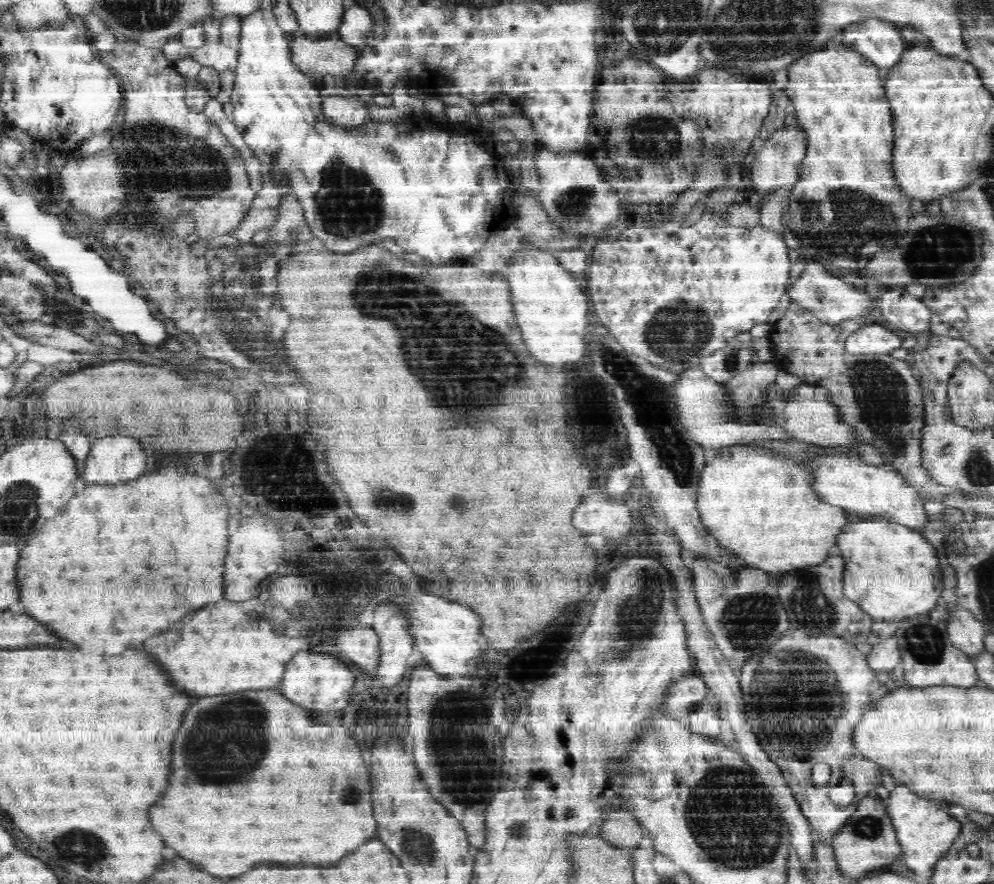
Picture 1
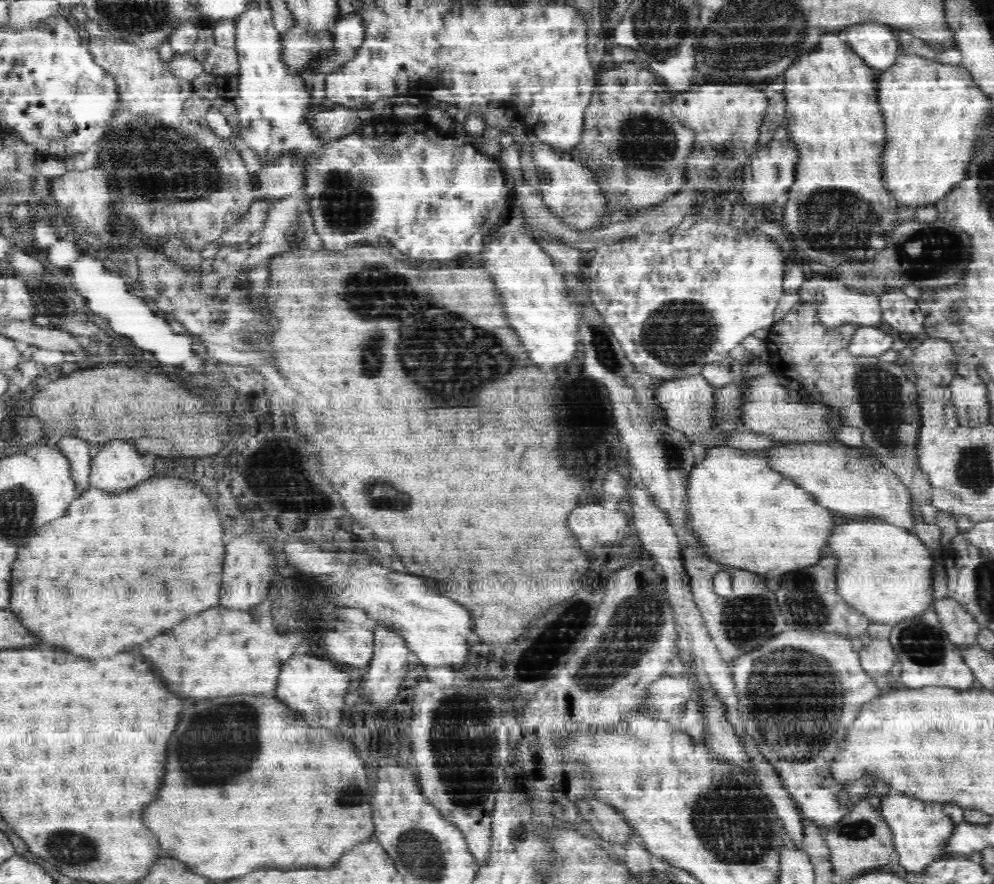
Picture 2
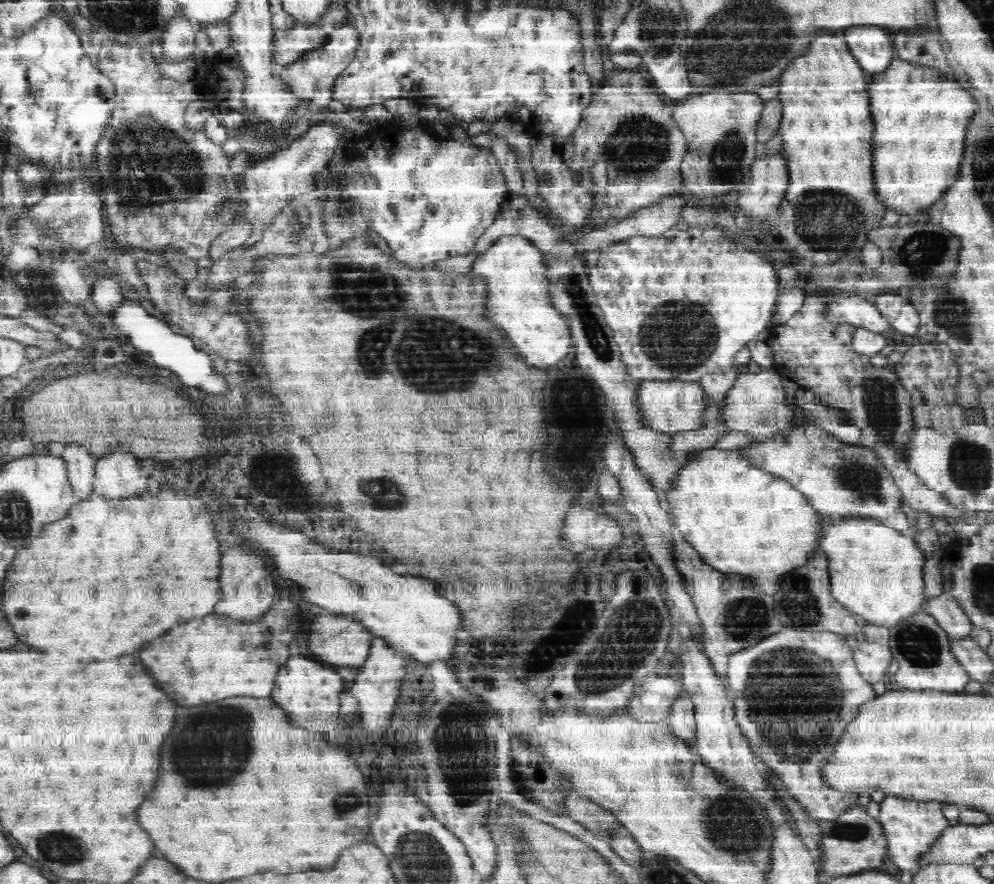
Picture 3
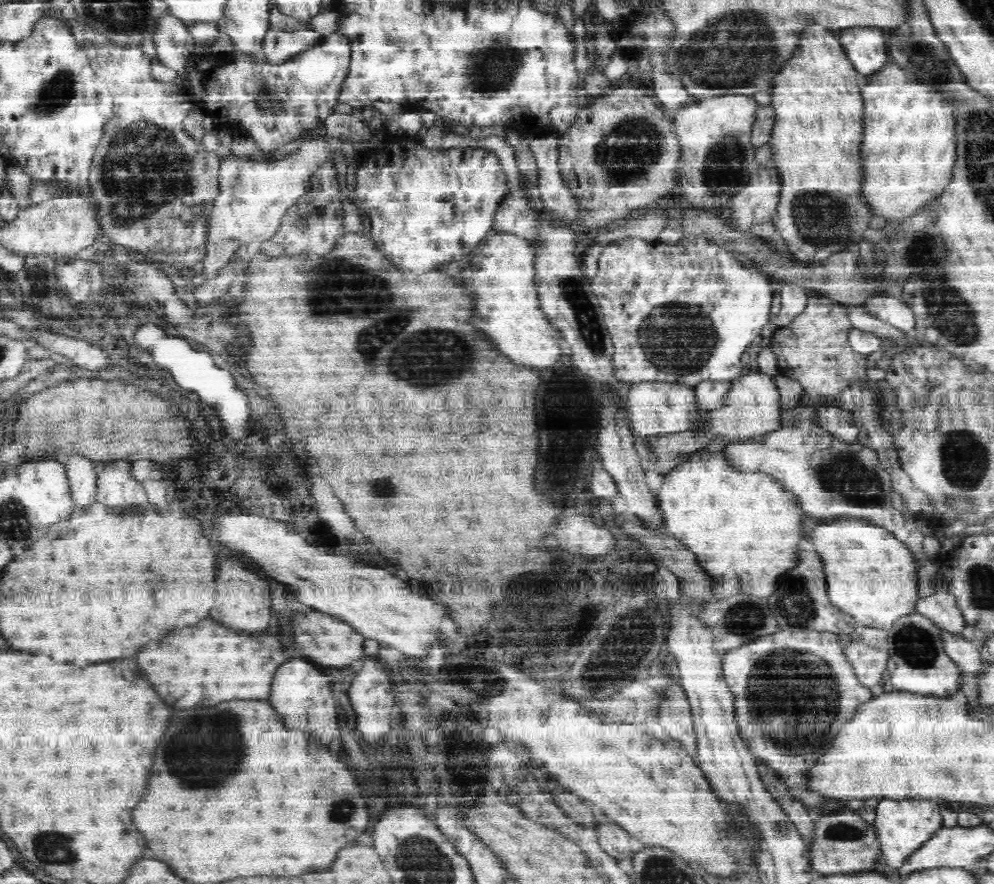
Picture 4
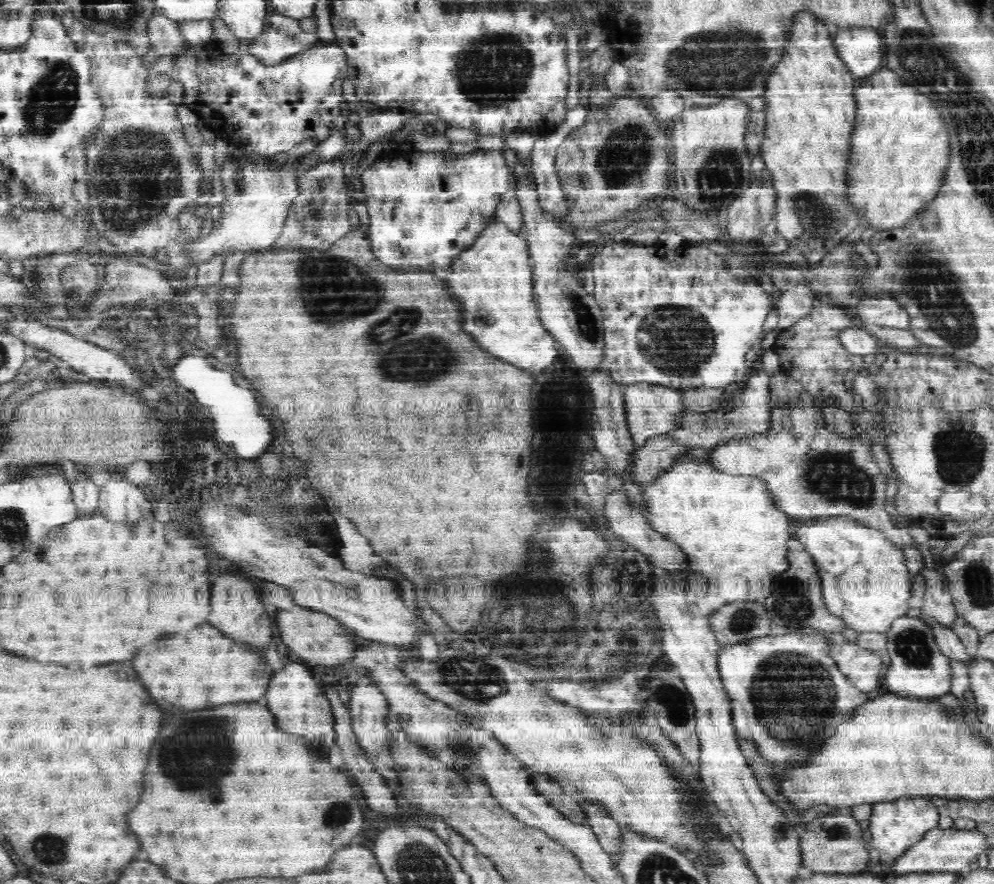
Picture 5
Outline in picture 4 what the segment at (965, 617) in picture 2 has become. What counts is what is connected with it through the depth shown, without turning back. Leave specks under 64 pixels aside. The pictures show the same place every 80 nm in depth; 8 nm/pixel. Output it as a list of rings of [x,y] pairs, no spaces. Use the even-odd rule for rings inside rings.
[[[939,575],[935,594],[922,597],[915,610],[931,618],[942,631],[957,637],[962,636],[968,624],[961,608],[957,605],[956,597],[946,591],[946,585],[942,584],[941,580]]]

